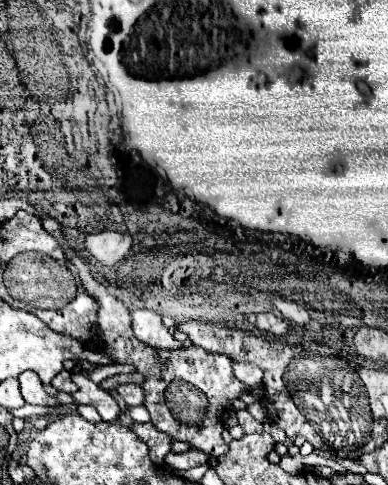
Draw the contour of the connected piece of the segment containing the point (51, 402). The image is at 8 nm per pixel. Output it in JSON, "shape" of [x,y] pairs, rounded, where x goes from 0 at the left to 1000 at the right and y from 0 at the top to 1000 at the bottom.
{"shape":[[[77,763],[57,767],[46,775],[46,784],[52,784],[57,816],[72,833],[103,833],[103,837],[144,837],[149,833],[149,825],[113,804],[103,779],[88,767],[77,767]]]}

